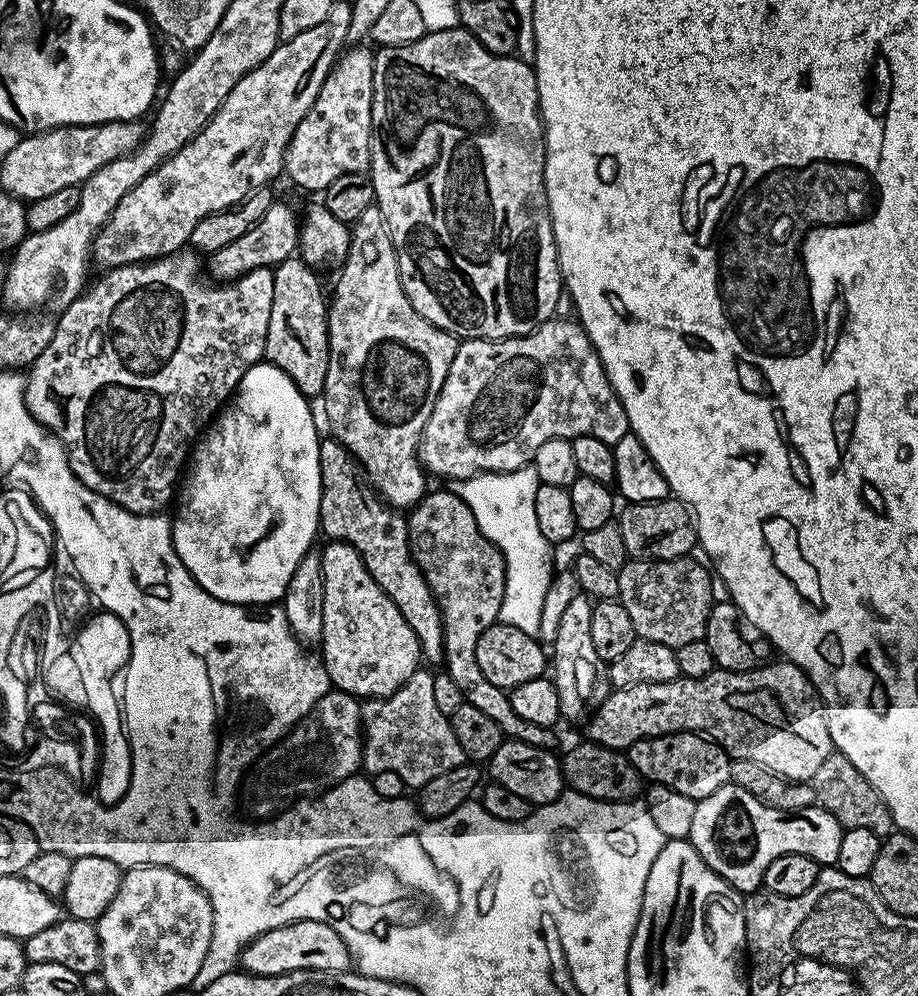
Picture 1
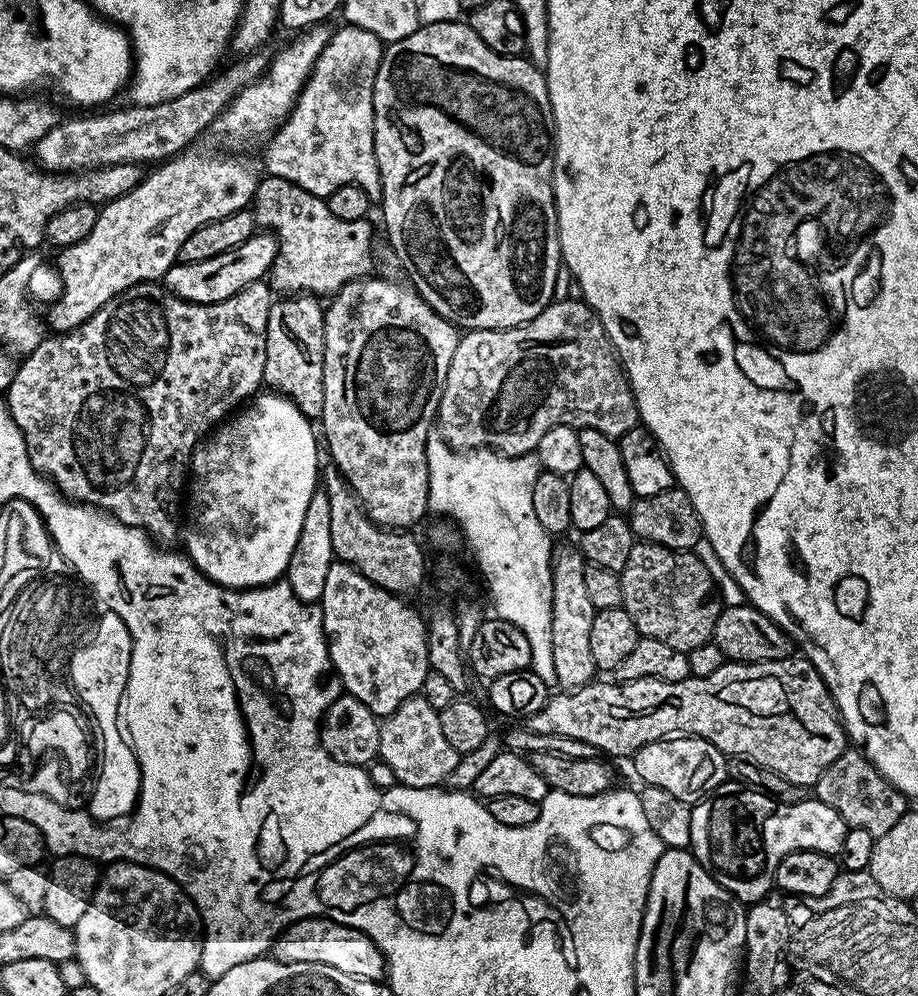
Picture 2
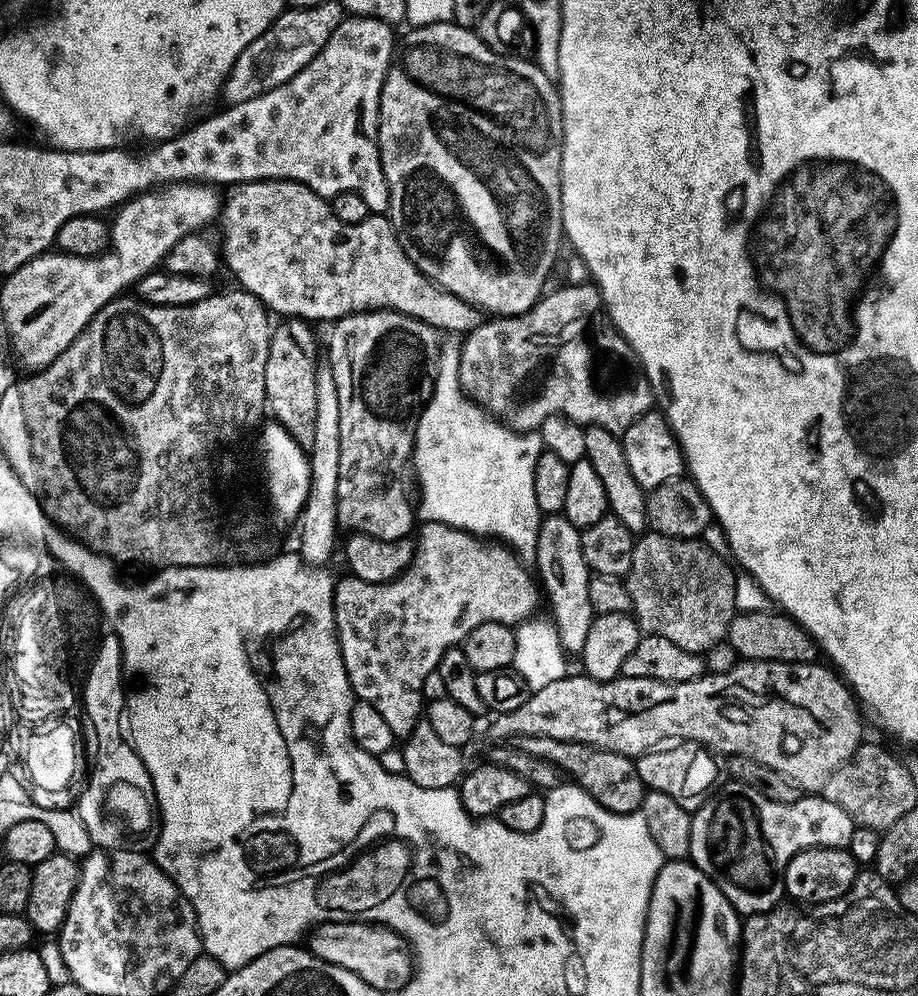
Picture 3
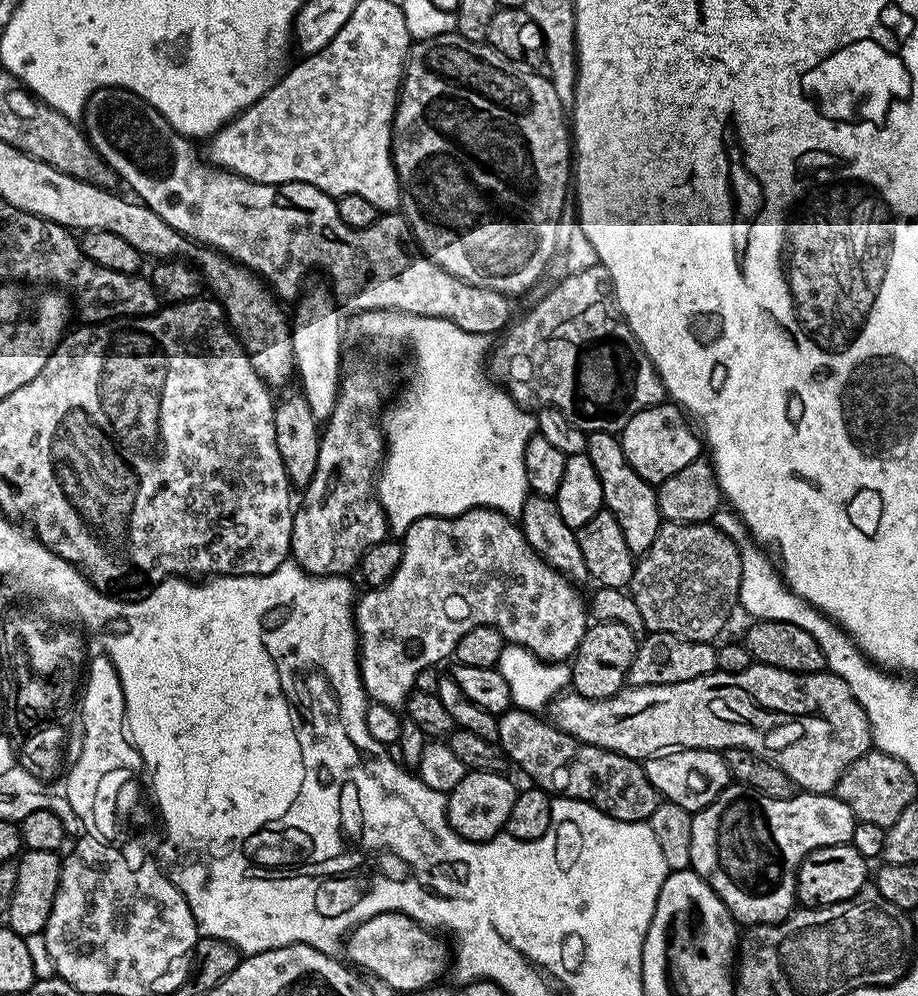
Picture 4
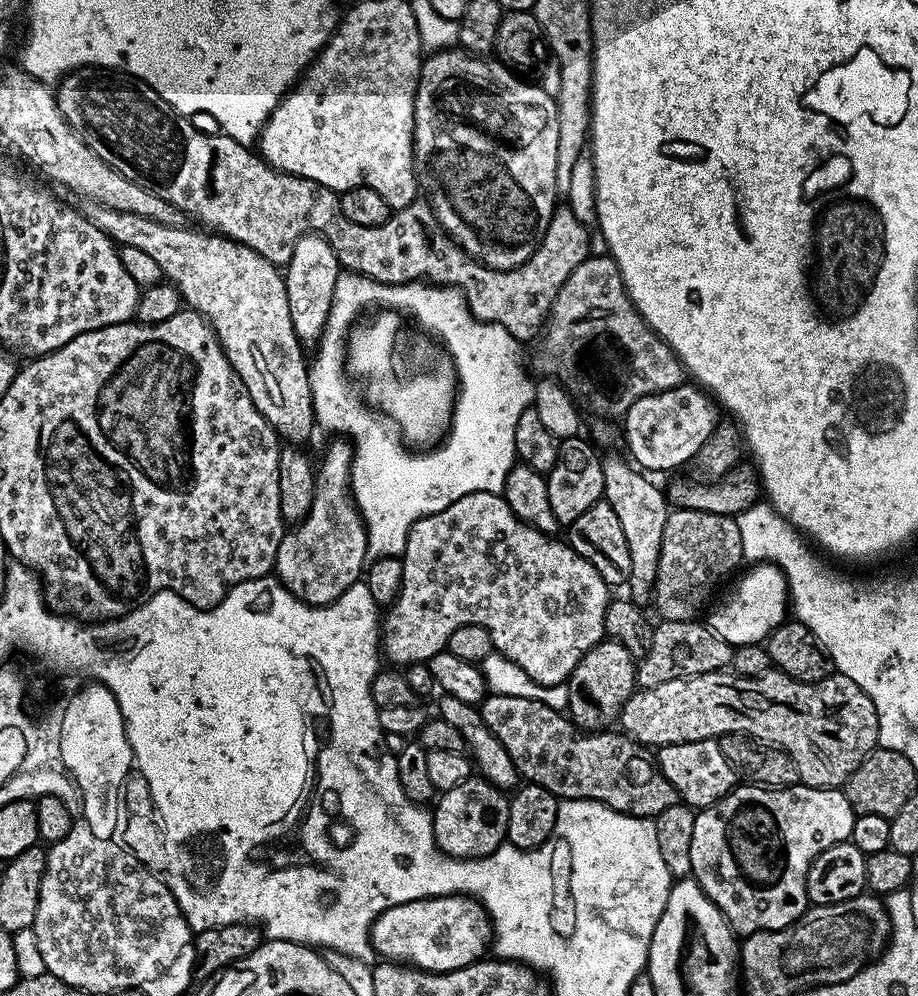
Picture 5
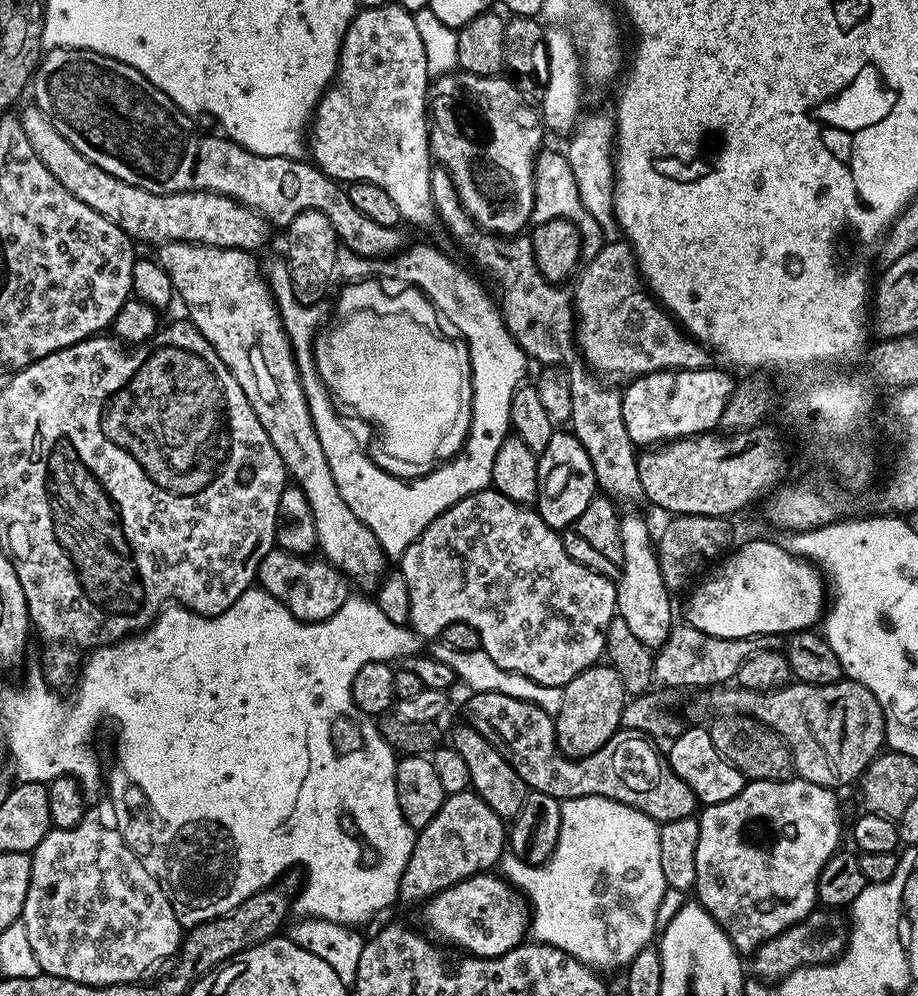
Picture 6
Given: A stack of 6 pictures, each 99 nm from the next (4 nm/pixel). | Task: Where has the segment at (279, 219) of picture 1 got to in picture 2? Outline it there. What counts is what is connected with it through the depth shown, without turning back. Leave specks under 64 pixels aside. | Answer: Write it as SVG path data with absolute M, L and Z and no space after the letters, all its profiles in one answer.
M267 230L257 231L242 246L234 246L234 250L226 250L226 254L214 254L214 258L206 258L202 262L186 262L180 260L166 270L162 281L163 287L173 292L178 298L195 304L217 304L226 302L226 298L234 298L246 286L259 284L272 271L272 263L278 254L278 242L275 235Z

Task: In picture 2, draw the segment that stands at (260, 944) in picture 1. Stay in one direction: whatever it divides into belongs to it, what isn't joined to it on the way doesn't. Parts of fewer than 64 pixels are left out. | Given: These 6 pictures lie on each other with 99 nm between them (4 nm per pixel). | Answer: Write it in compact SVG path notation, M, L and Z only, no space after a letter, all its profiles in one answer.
M309 916L307 920L293 920L272 941L271 959L282 962L319 962L342 970L342 974L354 974L358 978L380 980L386 972L386 961L378 946L357 928L342 926L322 916Z

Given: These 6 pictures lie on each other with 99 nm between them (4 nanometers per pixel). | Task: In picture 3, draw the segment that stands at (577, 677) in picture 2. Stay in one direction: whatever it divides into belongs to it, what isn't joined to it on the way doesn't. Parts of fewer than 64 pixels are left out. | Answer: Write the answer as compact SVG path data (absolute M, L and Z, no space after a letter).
M563 514L544 516L538 530L538 546L534 557L535 575L542 585L546 604L552 607L550 619L565 653L578 654L586 646L586 634L590 634L592 617L590 606L590 575L586 558L582 558L581 529L575 528Z

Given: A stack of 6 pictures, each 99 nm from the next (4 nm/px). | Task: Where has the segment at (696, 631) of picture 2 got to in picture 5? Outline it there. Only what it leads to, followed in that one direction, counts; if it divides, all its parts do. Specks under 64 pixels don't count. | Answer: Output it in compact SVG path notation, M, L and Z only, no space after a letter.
M683 506L669 511L666 518L666 530L662 530L662 550L656 563L656 583L654 585L654 600L656 596L656 612L660 620L696 620L699 612L705 611L704 603L712 596L719 580L724 580L740 563L745 563L742 534L731 516L703 512L697 508Z

